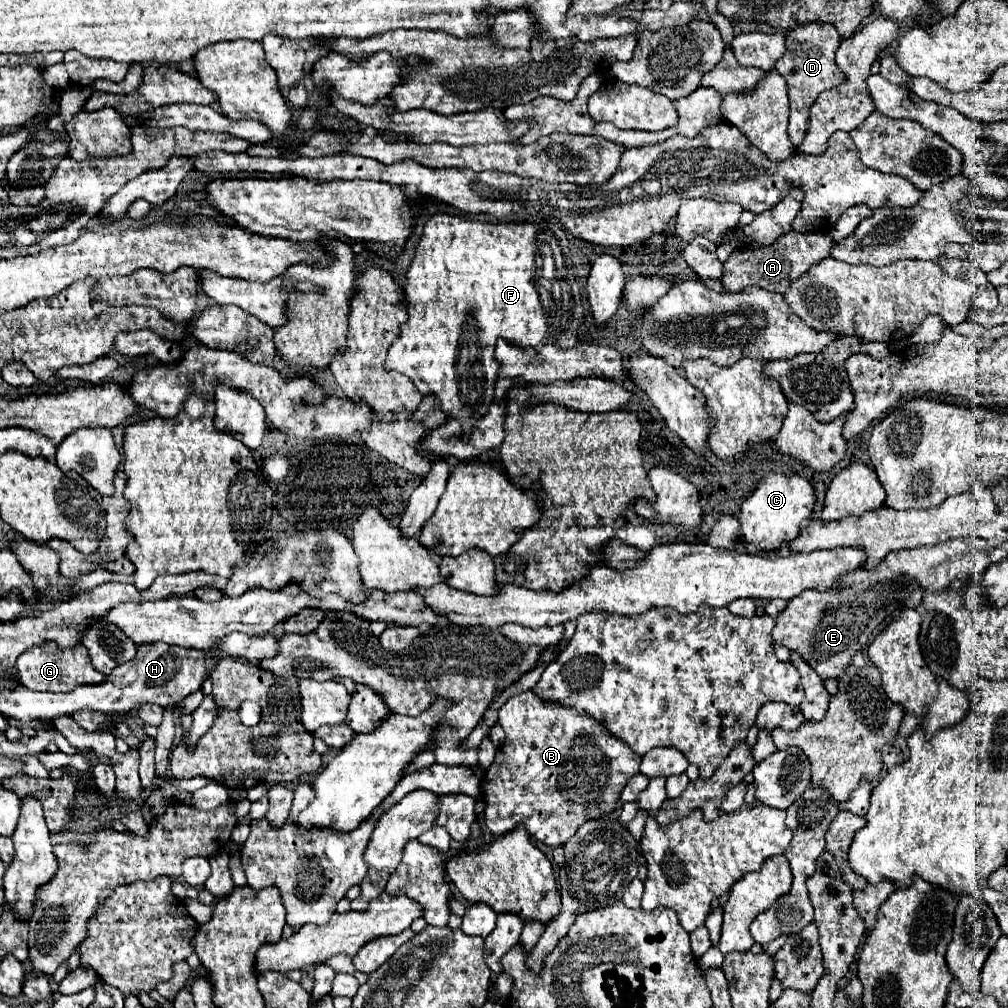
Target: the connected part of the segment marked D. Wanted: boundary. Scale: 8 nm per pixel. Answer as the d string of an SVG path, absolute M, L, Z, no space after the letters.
M808 24L798 26L786 34L786 52L776 62L776 70L788 82L788 96L790 96L790 124L788 136L798 148L806 136L808 122L810 122L810 106L816 102L818 94L830 88L836 88L846 80L844 72L836 66L834 54L840 46L840 36L832 24Z

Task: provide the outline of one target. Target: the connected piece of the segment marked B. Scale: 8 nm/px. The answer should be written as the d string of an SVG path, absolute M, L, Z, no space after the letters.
M532 690L512 696L506 706L500 708L498 724L504 728L506 740L498 748L498 756L482 782L482 800L486 802L484 824L494 836L504 836L514 828L524 826L530 836L546 846L564 846L584 822L610 814L616 808L626 782L640 772L642 758L626 750L622 740L614 740L602 724L558 704L546 706L546 702L538 702Z

